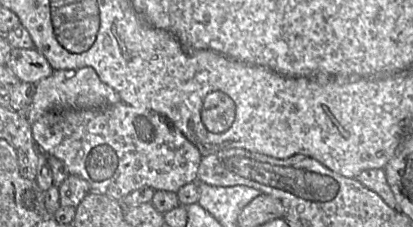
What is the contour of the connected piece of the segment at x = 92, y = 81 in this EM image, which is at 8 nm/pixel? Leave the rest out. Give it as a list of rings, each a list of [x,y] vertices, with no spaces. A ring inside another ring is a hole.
[[[92,67],[62,69],[53,71],[52,74],[36,84],[36,91],[31,103],[19,113],[23,113],[23,117],[32,125],[42,115],[51,111],[103,109],[120,101],[118,93],[102,82]]]

